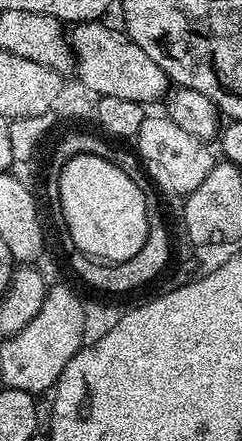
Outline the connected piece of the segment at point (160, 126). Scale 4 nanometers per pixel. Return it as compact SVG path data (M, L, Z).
M164 114L146 115L143 126L139 126L139 134L135 137L136 144L150 178L169 196L184 198L199 190L203 178L211 174L215 163L213 152L209 149L212 147L206 141L187 134L187 130L175 126L175 122L171 122Z

